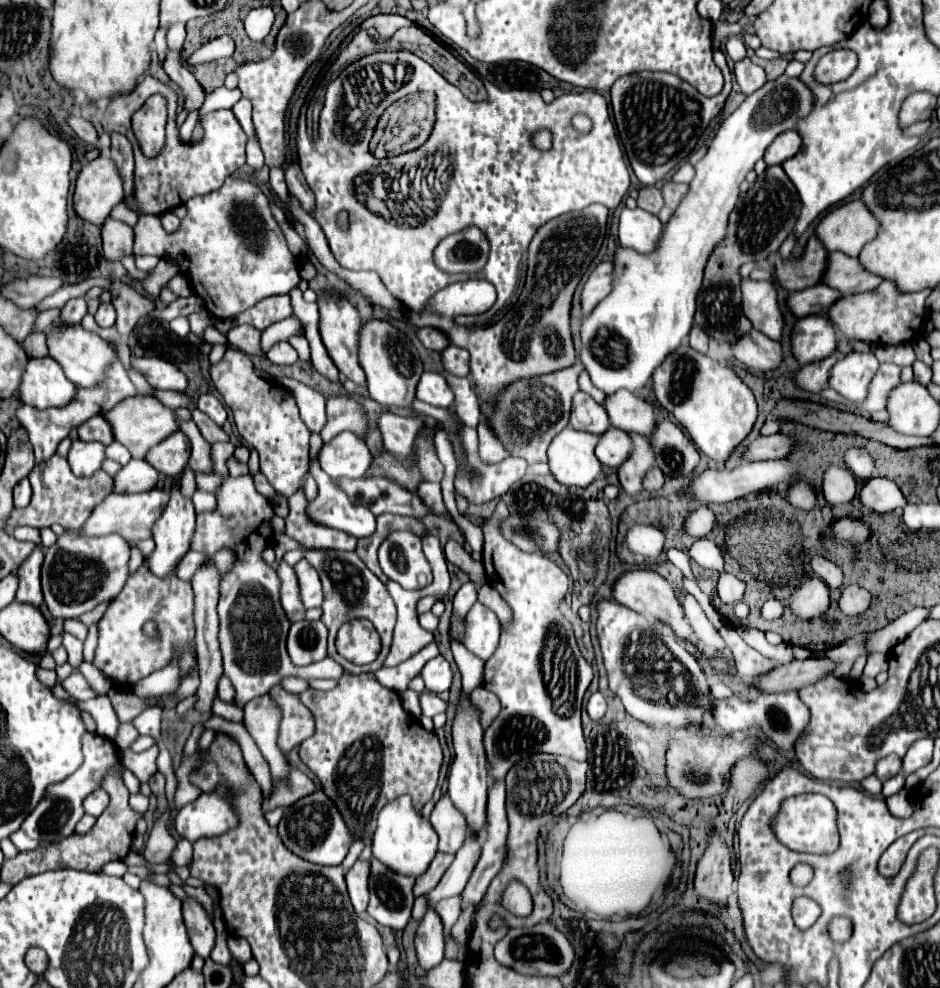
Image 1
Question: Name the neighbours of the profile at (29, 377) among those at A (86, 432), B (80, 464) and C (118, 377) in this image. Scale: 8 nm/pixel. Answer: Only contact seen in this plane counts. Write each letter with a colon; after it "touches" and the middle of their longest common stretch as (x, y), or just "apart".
A: apart
B: apart
C: touches (52, 406)

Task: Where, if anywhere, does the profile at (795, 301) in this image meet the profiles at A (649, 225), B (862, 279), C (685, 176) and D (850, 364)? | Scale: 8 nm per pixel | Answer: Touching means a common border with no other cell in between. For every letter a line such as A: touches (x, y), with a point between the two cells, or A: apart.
A: apart
B: touches (832, 287)
C: apart
D: apart

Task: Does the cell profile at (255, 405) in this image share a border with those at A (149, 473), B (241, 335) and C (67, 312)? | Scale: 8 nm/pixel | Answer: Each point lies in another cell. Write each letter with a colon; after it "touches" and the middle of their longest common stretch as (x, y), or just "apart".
A: apart
B: touches (238, 349)
C: apart

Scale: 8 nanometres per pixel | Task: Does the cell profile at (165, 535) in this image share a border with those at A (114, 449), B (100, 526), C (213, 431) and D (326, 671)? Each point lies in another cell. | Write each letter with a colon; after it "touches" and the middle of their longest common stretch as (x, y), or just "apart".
A: apart
B: touches (159, 515)
C: apart
D: touches (192, 532)

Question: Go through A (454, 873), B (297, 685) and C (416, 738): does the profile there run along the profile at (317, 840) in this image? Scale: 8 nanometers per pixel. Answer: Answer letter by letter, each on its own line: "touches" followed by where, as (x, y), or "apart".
A: apart
B: apart
C: touches (338, 811)

